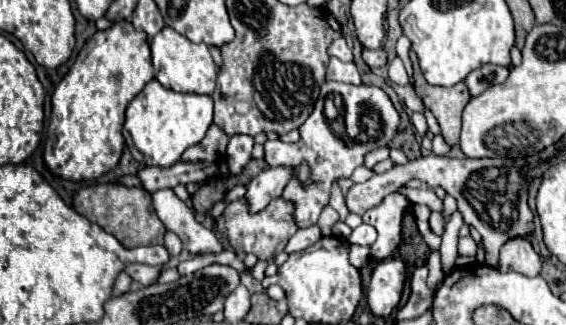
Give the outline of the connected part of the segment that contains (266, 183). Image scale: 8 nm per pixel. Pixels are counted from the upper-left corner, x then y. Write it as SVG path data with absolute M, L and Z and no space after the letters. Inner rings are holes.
M265 168L259 172L247 186L247 202L251 206L251 212L263 210L273 198L279 198L283 194L283 188L291 182L295 176L295 168Z

